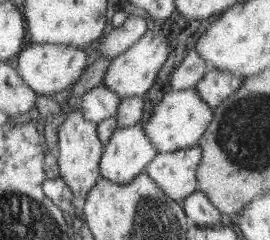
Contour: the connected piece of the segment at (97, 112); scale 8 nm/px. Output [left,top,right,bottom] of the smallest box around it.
[82,84,122,125]

